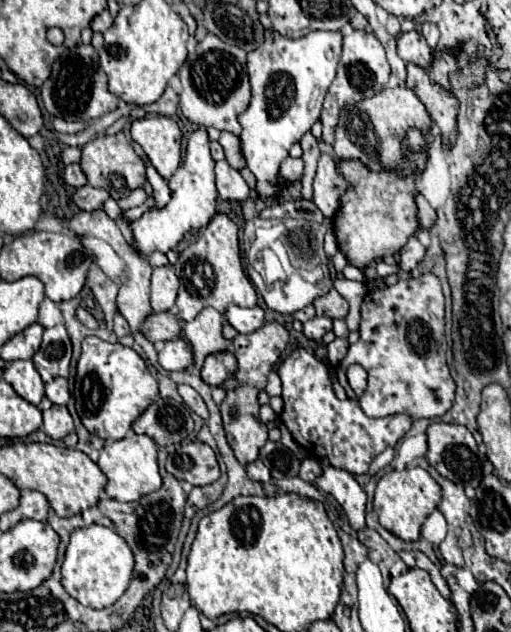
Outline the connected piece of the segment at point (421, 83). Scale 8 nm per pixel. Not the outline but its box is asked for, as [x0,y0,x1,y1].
[407,64,457,148]

